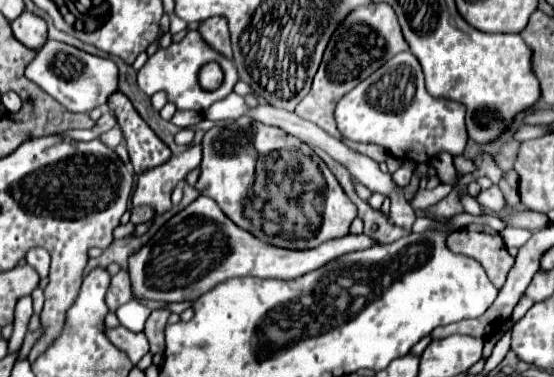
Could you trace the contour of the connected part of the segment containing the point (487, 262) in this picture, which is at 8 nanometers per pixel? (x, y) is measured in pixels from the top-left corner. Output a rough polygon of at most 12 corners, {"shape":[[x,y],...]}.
{"shape":[[472,223],[448,249],[476,259],[496,289],[514,265],[500,233]]}

